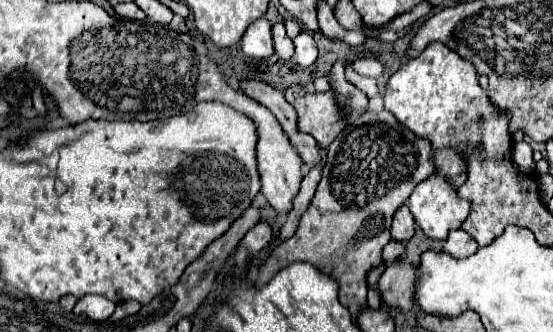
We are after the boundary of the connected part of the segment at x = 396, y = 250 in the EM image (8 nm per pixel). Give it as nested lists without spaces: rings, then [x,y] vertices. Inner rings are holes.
[[[388,242],[386,246],[384,246],[384,252],[382,252],[382,256],[384,256],[384,262],[388,264],[388,262],[394,262],[394,260],[400,260],[402,256],[404,256],[404,244],[402,242]]]

